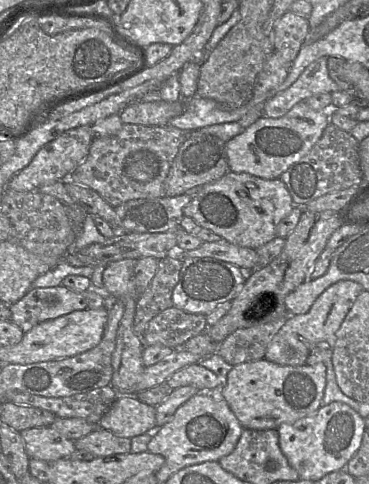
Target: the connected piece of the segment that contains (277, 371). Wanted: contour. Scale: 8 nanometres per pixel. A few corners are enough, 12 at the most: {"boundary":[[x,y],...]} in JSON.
{"boundary":[[233,366],[219,395],[243,428],[322,406],[326,366]]}

